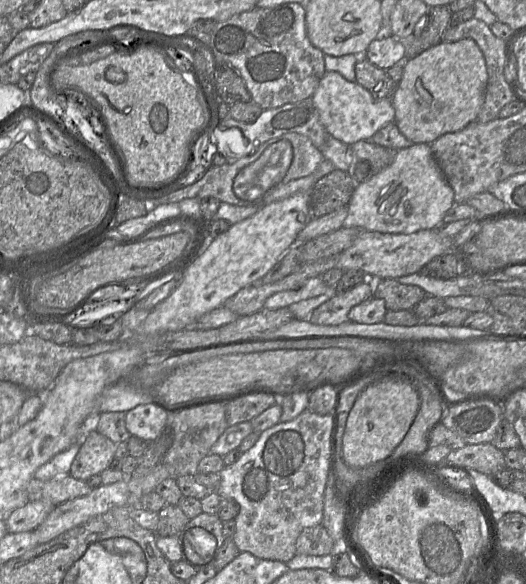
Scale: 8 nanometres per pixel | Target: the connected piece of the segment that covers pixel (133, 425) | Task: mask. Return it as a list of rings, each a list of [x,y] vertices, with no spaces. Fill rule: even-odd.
[[[153,402],[138,405],[125,414],[127,430],[133,436],[154,441],[165,430],[168,414]]]

